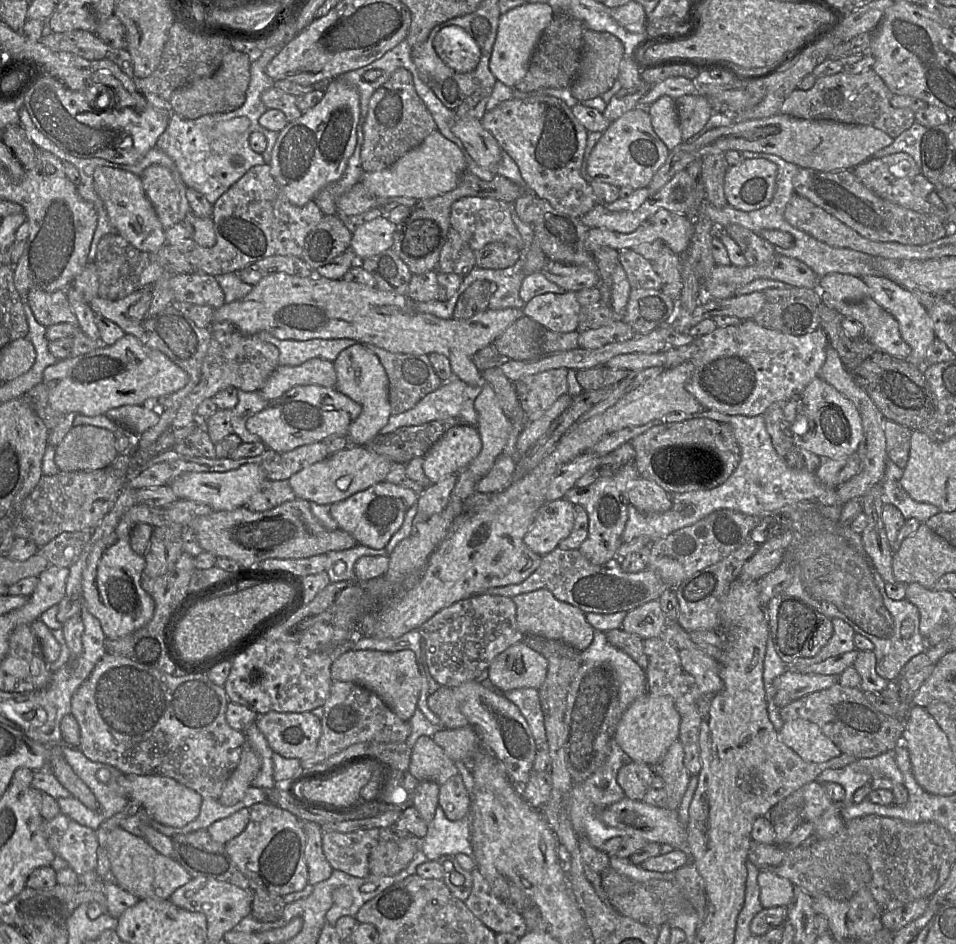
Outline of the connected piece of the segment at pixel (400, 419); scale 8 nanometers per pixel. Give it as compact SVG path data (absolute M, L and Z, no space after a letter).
M452 372L448 381L443 382L439 388L424 396L414 407L400 414L390 415L387 424L379 431L379 434L390 433L399 427L421 425L431 421L460 423L473 425L477 428L474 401L480 394L483 383L482 380L478 385L469 385Z

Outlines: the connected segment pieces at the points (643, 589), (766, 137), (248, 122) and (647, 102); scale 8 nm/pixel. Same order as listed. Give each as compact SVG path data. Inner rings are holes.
M557 547L550 553L541 556L539 567L521 583L490 588L484 593L512 598L518 594L532 592L540 588L548 589L556 599L571 604L584 613L599 614L613 614L621 611L629 612L644 603L659 600L660 595L668 589L659 576L649 568L636 573L629 573L622 570L617 557L611 558L602 565L594 565L581 554L579 549L561 549Z
M779 112L765 118L713 128L692 143L682 142L670 151L666 162L653 176L647 188L652 195L655 194L677 172L686 170L692 161L702 159L708 154L725 153L729 150L768 153L802 168L830 172L854 169L893 141L887 133L873 126L799 119Z
M267 48L259 59L251 62L250 82L246 100L241 107L231 112L208 114L196 119L185 119L171 113L167 129L157 140L156 146L173 160L185 185L203 193L213 205L250 168L270 164L279 132L267 130L259 123L260 117L268 110L261 95L274 85L275 80L266 74L266 66L282 48ZM255 131L263 133L267 140L267 147L262 154L253 151L250 146L250 135ZM235 156L243 159L241 165L233 163Z
M701 74L696 79L688 79L685 77L670 77L657 84L651 85L650 90L638 102L637 107L648 108L661 96L669 96L676 100L685 95L693 95L697 93L699 81L705 81Z

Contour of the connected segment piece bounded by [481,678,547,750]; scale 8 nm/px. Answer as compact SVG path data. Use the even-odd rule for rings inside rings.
M489 678L484 679L481 684L493 693L499 696L504 696L517 706L520 713L528 723L537 746L537 750L538 747L541 747L544 743L546 743L547 738L544 718L537 689L519 688L509 691L502 691L496 687Z

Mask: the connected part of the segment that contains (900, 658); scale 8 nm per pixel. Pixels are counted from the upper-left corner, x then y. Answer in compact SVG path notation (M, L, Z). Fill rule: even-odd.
M731 415L729 425L740 447L741 456L729 478L712 489L671 494L672 505L675 501L692 504L692 515L685 516L674 509L663 513L642 513L629 503L622 542L646 536L653 543L720 509L730 509L759 518L784 514L787 519L786 531L791 531L793 538L783 558L791 574L791 583L783 593L802 599L829 619L836 617L847 622L856 633L874 644L876 672L888 681L896 680L903 666L927 649L926 641L920 633L918 608L906 599L897 601L887 596L885 581L866 553L861 534L853 532L850 526L842 525L839 521L843 504L824 505L820 502L801 501L811 498L809 483L816 477L807 471L789 467L785 457L777 454L763 415ZM907 619L913 622L914 630L911 637L904 639L901 636L901 626Z

